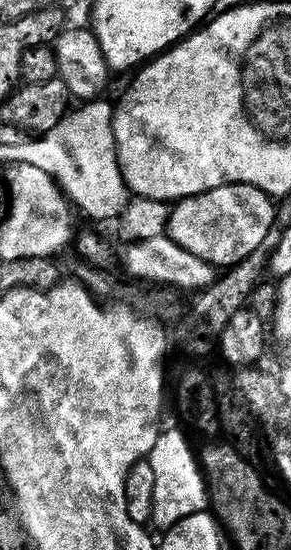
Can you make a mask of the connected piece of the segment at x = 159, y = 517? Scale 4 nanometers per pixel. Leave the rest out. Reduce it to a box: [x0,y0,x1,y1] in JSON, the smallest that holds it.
[149,429,208,531]

